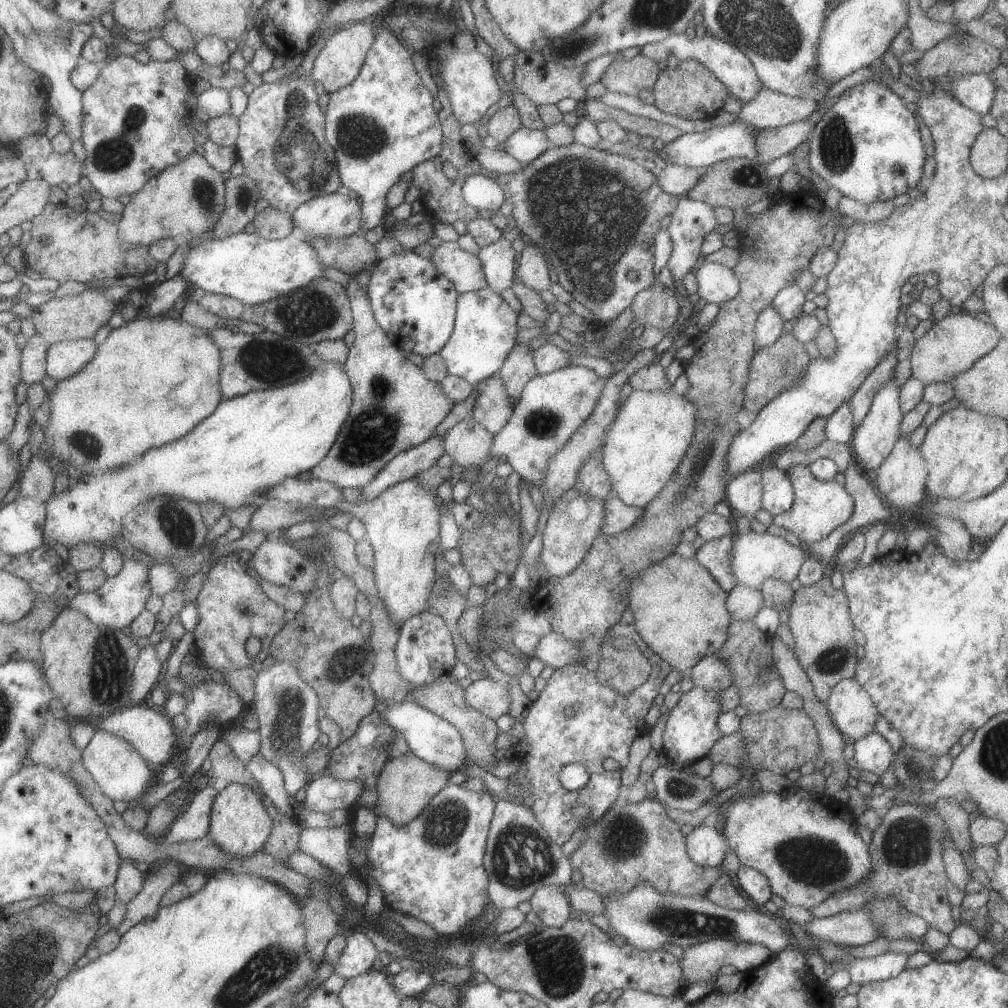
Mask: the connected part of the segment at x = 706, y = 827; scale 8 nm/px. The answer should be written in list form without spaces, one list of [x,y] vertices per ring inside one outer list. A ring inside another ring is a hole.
[[[705,822],[684,836],[687,857],[698,866],[721,866],[721,862],[728,850],[724,836],[717,832],[710,822]]]

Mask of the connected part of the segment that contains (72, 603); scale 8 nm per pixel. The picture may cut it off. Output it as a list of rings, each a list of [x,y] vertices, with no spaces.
[[[124,558],[124,566],[117,575],[107,577],[98,590],[89,593],[81,591],[69,598],[65,607],[81,611],[92,624],[104,625],[111,629],[123,629],[144,610],[144,605],[150,596],[146,584],[147,570],[147,564]]]

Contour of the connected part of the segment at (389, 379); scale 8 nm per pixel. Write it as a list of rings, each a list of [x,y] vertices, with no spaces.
[[[348,276],[346,296],[349,300],[355,340],[348,348],[348,354],[342,366],[350,381],[352,406],[331,449],[318,464],[314,465],[314,468],[311,468],[309,475],[311,479],[333,484],[337,489],[361,489],[393,456],[426,442],[432,436],[435,426],[450,412],[453,404],[443,396],[438,383],[429,381],[420,368],[405,359],[407,354],[391,344],[385,332],[373,319],[364,288],[358,286],[355,276]]]

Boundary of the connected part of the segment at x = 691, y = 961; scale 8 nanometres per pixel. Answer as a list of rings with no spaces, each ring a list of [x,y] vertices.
[[[716,939],[682,949],[681,959],[677,960],[685,981],[689,984],[707,981],[724,965],[731,965],[737,971],[745,973],[770,958],[769,950],[761,944]]]

